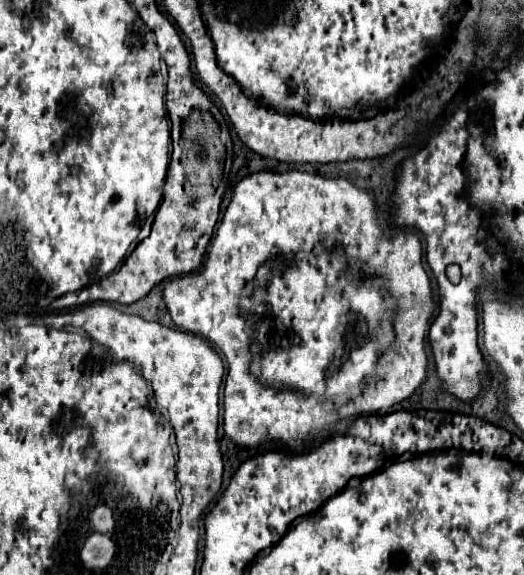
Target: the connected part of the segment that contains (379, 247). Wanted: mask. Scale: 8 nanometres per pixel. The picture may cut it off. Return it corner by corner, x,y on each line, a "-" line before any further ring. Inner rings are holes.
263,170
263,172
255,172
255,174
249,174
249,176
245,176
245,178
243,178
243,180
239,180
239,182
237,182
237,184
235,184
235,188
233,188
233,194
231,194
231,202
229,202
229,206
227,206
227,210
225,210
225,214
223,214
223,220
221,220
221,224
219,224
219,228
217,228
217,232
215,232
215,236
213,236
213,240
211,240
211,244
209,244
209,250
207,250
207,258
205,258
205,262
203,262
203,266
201,266
201,268
199,268
199,270
197,270
197,272
195,272
195,274
193,274
193,272
191,272
191,274
187,274
187,276
181,276
181,278
175,278
175,280
169,280
169,282
167,282
167,284
165,284
165,288
163,288
163,300
165,300
165,304
167,304
167,310
169,310
169,314
171,314
171,318
173,318
173,322
175,322
175,326
177,326
177,328
181,328
181,330
183,330
183,332
191,332
191,334
195,334
195,336
201,336
201,338
205,338
205,340
209,340
209,342
211,342
211,344
213,344
213,346
215,346
215,348
217,348
217,350
221,350
221,352
223,352
223,356
225,356
225,360
227,360
227,368
229,368
229,370
227,370
227,378
225,378
225,420
223,420
223,432
224,432
224,434
225,434
225,436
227,436
227,437
228,437
228,438
230,438
230,439
231,439
231,440
233,440
233,441
234,441
234,442
235,442
235,443
236,443
236,444
237,444
237,446
263,446
263,444
283,444
283,448
287,448
287,450
291,450
291,452
301,452
301,450
305,450
305,448
307,448
307,446
309,446
309,444
311,444
311,442
315,442
315,440
317,440
317,438
319,438
319,436
321,436
321,434
325,434
325,432
329,432
329,430
331,430
331,428
333,428
333,424
335,424
335,422
337,422
337,418
347,418
347,416
359,416
359,414
371,414
371,412
385,412
385,410
387,410
387,408
391,408
391,406
393,406
393,404
395,404
395,402
397,402
397,404
399,404
399,402
401,402
401,400
405,400
405,398
409,398
409,396
411,396
411,394
413,394
413,392
415,392
415,390
417,390
417,388
419,388
419,386
421,386
421,384
423,384
423,382
425,382
425,378
427,378
427,354
425,354
425,336
427,336
427,330
429,330
429,320
431,320
431,316
433,316
433,310
435,310
435,304
433,304
433,296
431,296
431,282
429,282
429,276
427,276
427,274
425,274
425,270
423,270
423,264
421,264
421,238
419,238
419,234
417,234
417,232
415,232
415,230
407,230
407,228
393,228
393,226
387,226
387,224
383,224
383,222
381,222
381,220
379,220
379,212
377,212
377,204
375,204
375,200
373,200
373,196
371,196
371,194
369,194
369,192
367,192
367,190
359,190
359,188
357,188
357,186
355,186
355,184
351,184
351,182
349,182
349,180
345,180
345,178
337,178
337,180
329,180
329,178
323,178
323,176
317,176
317,174
309,174
309,172
299,172
299,170
291,170
291,172
283,172
283,174
279,174
279,172
267,172
267,170
-
261,267
262,267
262,268
268,268
268,269
269,269
269,270
265,270
265,269
263,269
263,270
262,270
262,277
261,277
261,279
257,279
257,278
256,278
256,276
255,276
255,272
257,272
257,268
261,268
-
251,280
253,280
253,282
252,282
252,283
254,283
254,290
253,290
253,293
252,293
252,295
251,295
251,301
252,301
252,306
251,306
251,309
250,309
250,312
249,312
249,314
248,314
248,315
247,315
247,316
245,316
245,317
246,317
246,318
243,318
243,310
247,310
247,290
251,290
251,286
247,286
247,284
249,284
249,282
251,282
-
387,290
391,290
391,294
395,294
395,304
397,304
397,306
399,306
399,318
393,318
393,314
395,314
395,304
393,304
393,298
391,298
391,294
389,294
389,292
387,292
-
395,330
397,330
397,350
395,350
395,352
393,352
393,354
389,354
389,352
387,352
387,354
385,354
385,356
383,356
383,366
379,366
379,376
381,376
381,380
379,380
379,376
377,376
377,372
375,372
375,368
377,368
377,364
379,364
379,358
381,358
381,354
383,354
383,352
385,352
385,350
387,350
387,348
393,348
393,344
395,344
-
252,348
257,348
257,350
259,350
259,356
261,356
261,362
259,362
259,364
261,364
261,376
259,376
259,380
257,380
257,378
255,378
255,376
251,376
251,374
249,374
249,370
247,370
247,366
249,366
249,365
250,365
250,363
251,363
251,361
252,361
252,360
253,360
253,351
252,351
-
349,360
351,360
351,370
339,370
339,368
343,368
343,366
345,366
345,362
349,362
-
353,396
359,396
359,398
355,398
355,402
349,402
349,404
347,404
347,406
343,406
343,408
341,408
341,410
331,410
331,408
329,408
329,405
328,405
328,404
326,404
326,403
325,403
325,402
328,402
328,403
329,403
329,404
335,404
335,400
337,400
337,404
339,404
339,402
341,402
341,400
343,400
343,402
347,402
347,400
351,400
351,398
353,398

